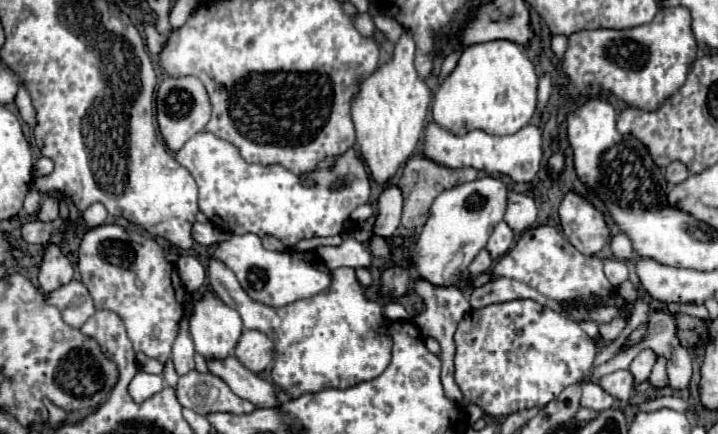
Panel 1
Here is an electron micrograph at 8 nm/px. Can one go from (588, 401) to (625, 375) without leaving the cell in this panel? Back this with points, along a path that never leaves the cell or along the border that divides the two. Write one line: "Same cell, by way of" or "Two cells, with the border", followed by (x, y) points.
Two cells, with the border (597, 382), (600, 384), (600, 387), (603, 387), (607, 392), (609, 392), (609, 394), (611, 394), (611, 396), (614, 396), (618, 403)

